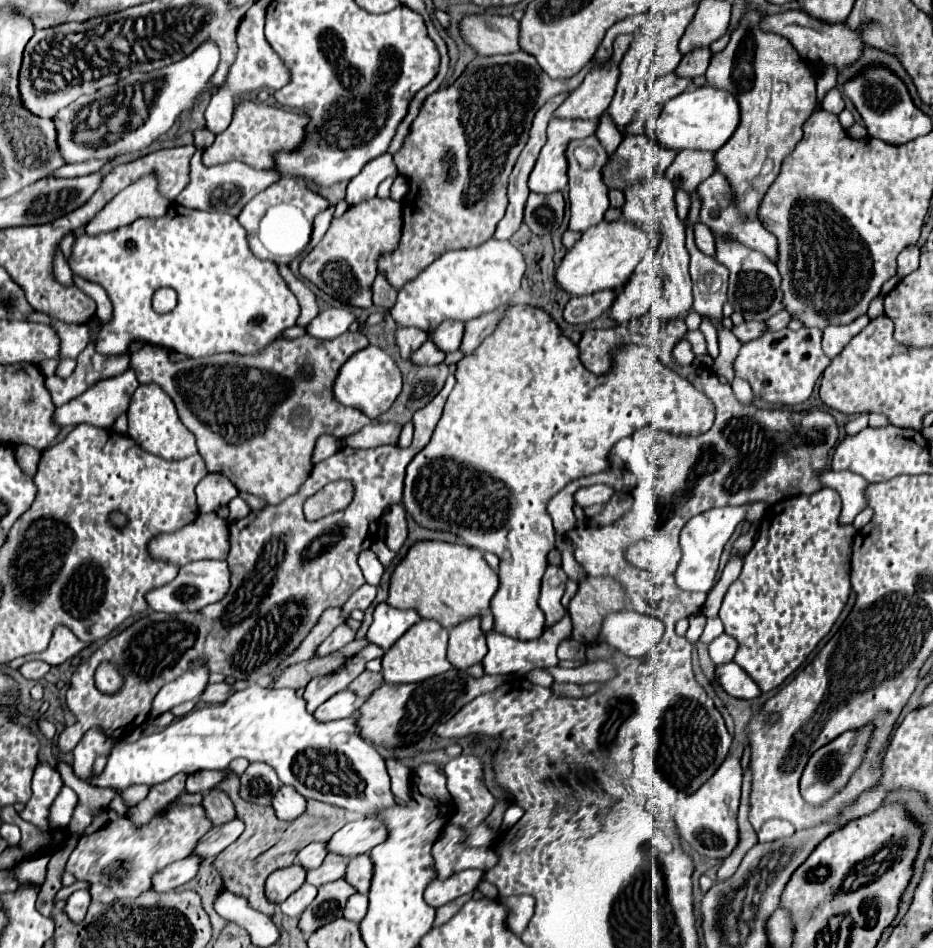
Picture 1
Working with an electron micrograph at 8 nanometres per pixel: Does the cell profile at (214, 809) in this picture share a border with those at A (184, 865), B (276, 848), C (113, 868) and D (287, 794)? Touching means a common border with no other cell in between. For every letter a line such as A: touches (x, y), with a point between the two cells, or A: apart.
A: apart
B: touches (229, 799)
C: touches (205, 816)
D: apart

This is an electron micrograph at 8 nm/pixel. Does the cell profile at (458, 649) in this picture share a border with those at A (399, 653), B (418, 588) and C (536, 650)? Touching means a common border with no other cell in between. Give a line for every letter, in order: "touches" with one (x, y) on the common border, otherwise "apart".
A: touches (446, 649)
B: touches (463, 620)
C: touches (486, 648)

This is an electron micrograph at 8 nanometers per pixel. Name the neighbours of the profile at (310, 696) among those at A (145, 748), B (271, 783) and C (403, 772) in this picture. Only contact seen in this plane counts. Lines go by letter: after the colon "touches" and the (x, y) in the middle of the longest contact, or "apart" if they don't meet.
A: touches (306, 705)
B: apart
C: apart

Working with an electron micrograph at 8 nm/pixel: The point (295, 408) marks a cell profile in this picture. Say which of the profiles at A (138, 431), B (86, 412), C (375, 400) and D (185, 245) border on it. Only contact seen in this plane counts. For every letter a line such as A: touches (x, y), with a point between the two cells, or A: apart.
A: touches (176, 411)
B: touches (134, 374)
C: touches (335, 378)
D: touches (229, 351)

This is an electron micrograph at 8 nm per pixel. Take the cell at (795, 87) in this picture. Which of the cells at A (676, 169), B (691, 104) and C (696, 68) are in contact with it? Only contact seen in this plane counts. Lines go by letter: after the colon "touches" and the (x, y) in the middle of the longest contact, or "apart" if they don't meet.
A: touches (713, 161)
B: touches (738, 108)
C: touches (709, 64)

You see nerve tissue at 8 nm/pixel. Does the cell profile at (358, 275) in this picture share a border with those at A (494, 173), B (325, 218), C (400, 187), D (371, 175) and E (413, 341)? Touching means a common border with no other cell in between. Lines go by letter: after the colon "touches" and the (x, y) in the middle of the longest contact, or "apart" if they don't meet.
A: touches (398, 239)
B: touches (323, 235)
C: touches (394, 199)
D: touches (363, 201)
E: apart

